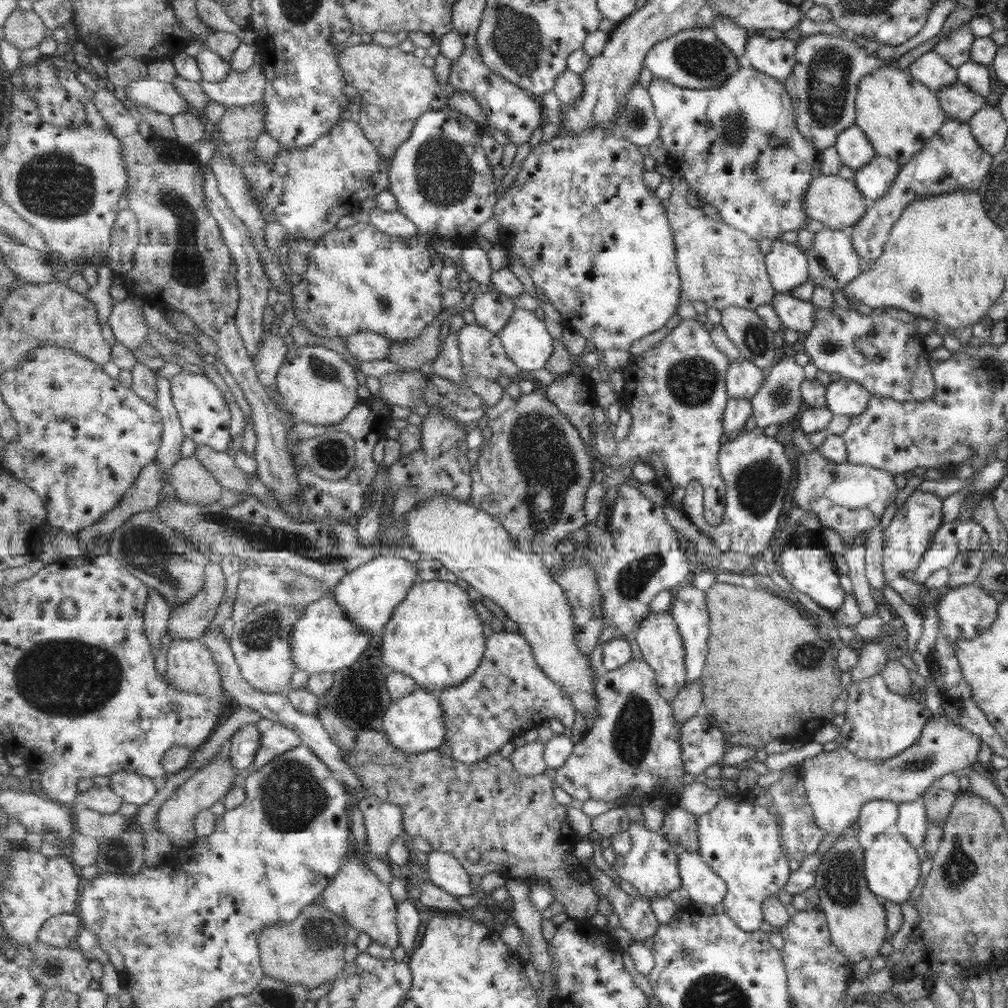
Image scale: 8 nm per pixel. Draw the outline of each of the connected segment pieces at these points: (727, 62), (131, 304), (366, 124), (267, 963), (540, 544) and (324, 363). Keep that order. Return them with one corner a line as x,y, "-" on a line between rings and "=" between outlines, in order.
708,27
682,30
672,38
657,43
649,51
645,65
652,76
669,80
681,88
707,90
719,87
733,74
739,68
737,62
737,57
723,42
717,40
715,33
=
131,295
122,302
114,302
107,323
116,340
131,350
137,350
147,340
147,322
141,302
=
372,42
349,44
340,55
340,65
346,84
354,86
362,94
357,121
387,161
391,161
401,144
411,138
421,115
444,109
448,104
447,92
437,82
433,69
425,66
423,60
412,52
403,52
399,45
383,47
=
310,904
293,923
269,924
258,945
266,976
289,984
317,988
332,983
344,971
345,948
349,948
347,926
341,916
324,904
=
532,391
521,394
517,399
505,394
503,402
499,404
497,420
501,428
493,428
495,434
488,440
489,446
473,467
469,501
504,524
521,550
537,554
555,552
561,540
568,539
572,532
584,528
588,523
586,499
593,482
595,457
588,453
581,433
569,417
545,394
=
291,346
278,374
278,390
283,395
284,406
292,416
292,422
309,422
317,425
331,425
343,422
350,412
361,403
357,394
359,382
355,368
339,352
323,346

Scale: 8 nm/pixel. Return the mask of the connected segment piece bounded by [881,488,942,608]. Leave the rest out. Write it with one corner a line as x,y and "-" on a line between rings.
920,488
905,499
896,509
890,524
882,530
882,575
884,582
892,588
903,602
914,608
920,605
920,586
913,579
905,579
901,572
913,572
918,567
922,554
930,545
933,533
940,527
942,499

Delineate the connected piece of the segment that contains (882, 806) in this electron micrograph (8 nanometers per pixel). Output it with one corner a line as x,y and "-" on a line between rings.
872,800
861,805
856,818
859,847
867,849
876,835
894,829
897,804
888,800

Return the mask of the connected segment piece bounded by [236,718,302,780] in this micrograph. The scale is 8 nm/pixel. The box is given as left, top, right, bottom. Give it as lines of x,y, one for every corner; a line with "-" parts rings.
263,718
256,725
261,731
261,746
252,765
247,770
244,770
245,772
240,771
237,774
236,778
240,780
246,780
253,771
263,768
275,757
302,744
299,734
287,728
284,724

